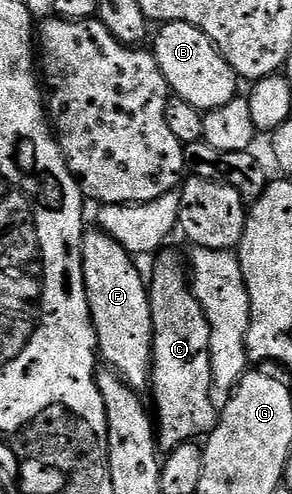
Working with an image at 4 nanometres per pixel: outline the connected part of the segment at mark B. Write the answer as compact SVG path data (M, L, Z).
M168 21L158 26L153 52L172 94L201 110L225 107L240 96L241 78L219 53L219 49L197 27L180 21Z

